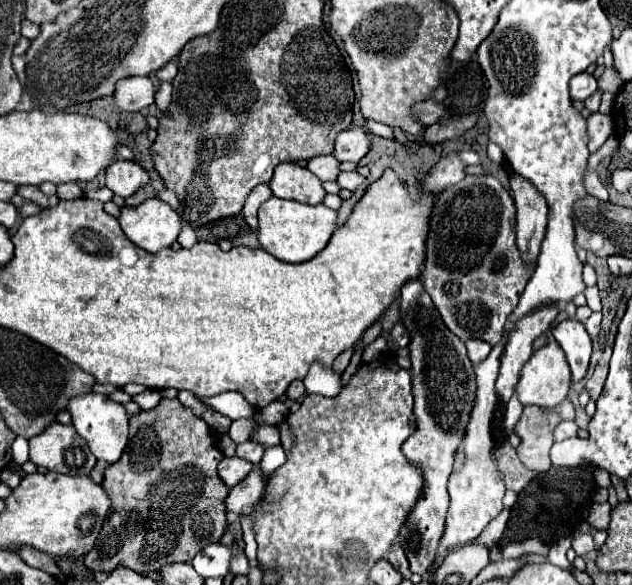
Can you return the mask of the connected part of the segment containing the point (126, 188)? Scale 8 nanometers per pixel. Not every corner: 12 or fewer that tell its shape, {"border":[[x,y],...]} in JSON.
{"border":[[115,160],[107,188],[129,198],[149,182],[137,162]]}

